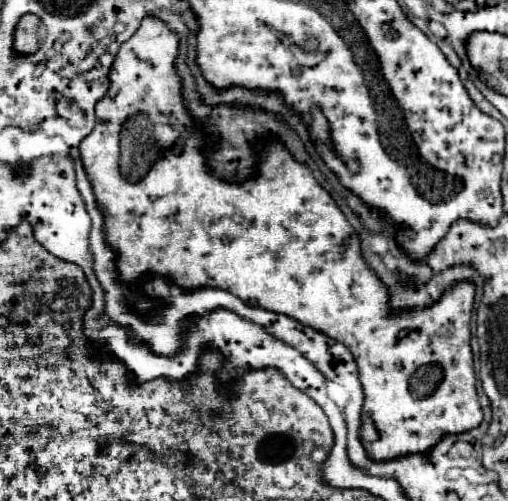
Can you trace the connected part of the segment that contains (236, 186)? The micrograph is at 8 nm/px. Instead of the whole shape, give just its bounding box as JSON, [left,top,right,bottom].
[80,17,483,461]

